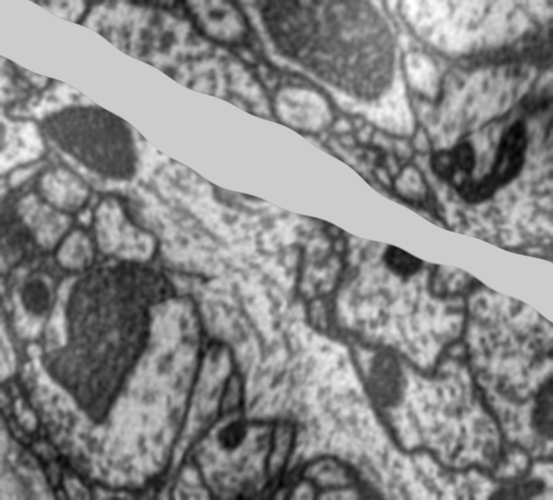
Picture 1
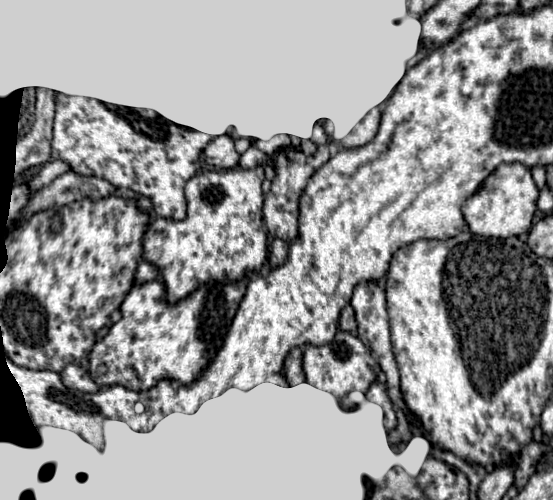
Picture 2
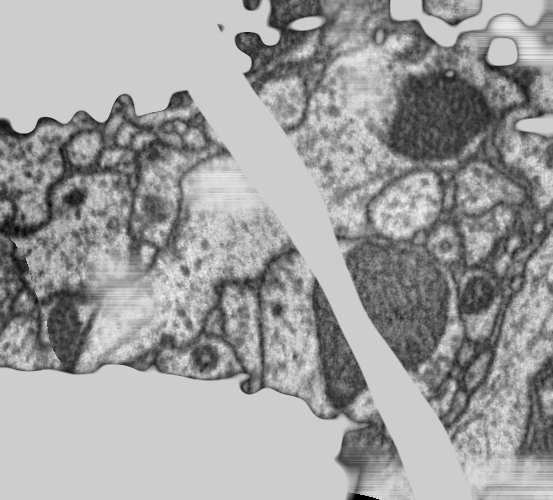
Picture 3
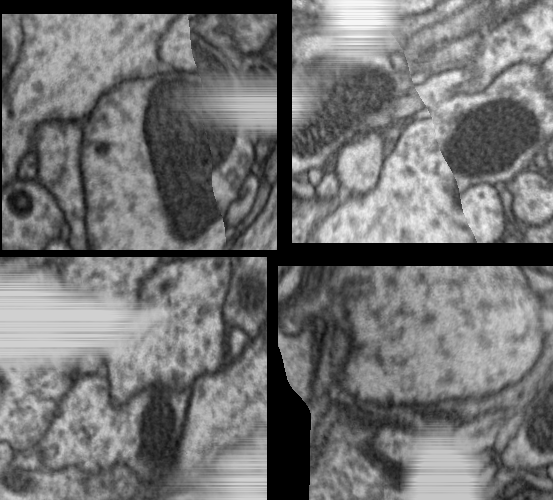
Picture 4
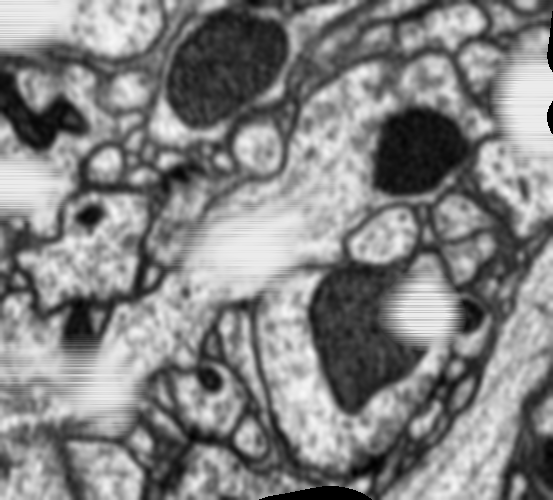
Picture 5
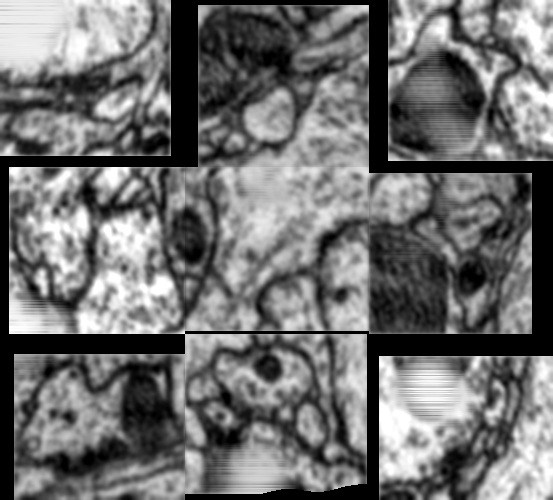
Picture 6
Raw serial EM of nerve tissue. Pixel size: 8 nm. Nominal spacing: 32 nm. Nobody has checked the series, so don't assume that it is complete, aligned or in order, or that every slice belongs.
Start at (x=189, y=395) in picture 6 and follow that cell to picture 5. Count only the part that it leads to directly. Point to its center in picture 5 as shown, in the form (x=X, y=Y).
(x=160, y=392)

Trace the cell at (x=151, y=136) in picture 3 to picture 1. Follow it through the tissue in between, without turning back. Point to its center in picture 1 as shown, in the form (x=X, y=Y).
(x=404, y=149)

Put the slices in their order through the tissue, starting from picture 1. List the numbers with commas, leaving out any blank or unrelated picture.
1, 2, 5, 3, 4, 6

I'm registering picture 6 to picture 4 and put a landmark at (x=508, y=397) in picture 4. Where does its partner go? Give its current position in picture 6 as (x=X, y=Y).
(x=142, y=59)

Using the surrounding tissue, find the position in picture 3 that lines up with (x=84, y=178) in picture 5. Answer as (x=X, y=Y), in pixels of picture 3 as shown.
(x=66, y=161)

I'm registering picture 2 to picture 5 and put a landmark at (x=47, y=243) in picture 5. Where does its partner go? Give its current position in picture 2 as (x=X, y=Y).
(x=175, y=225)

